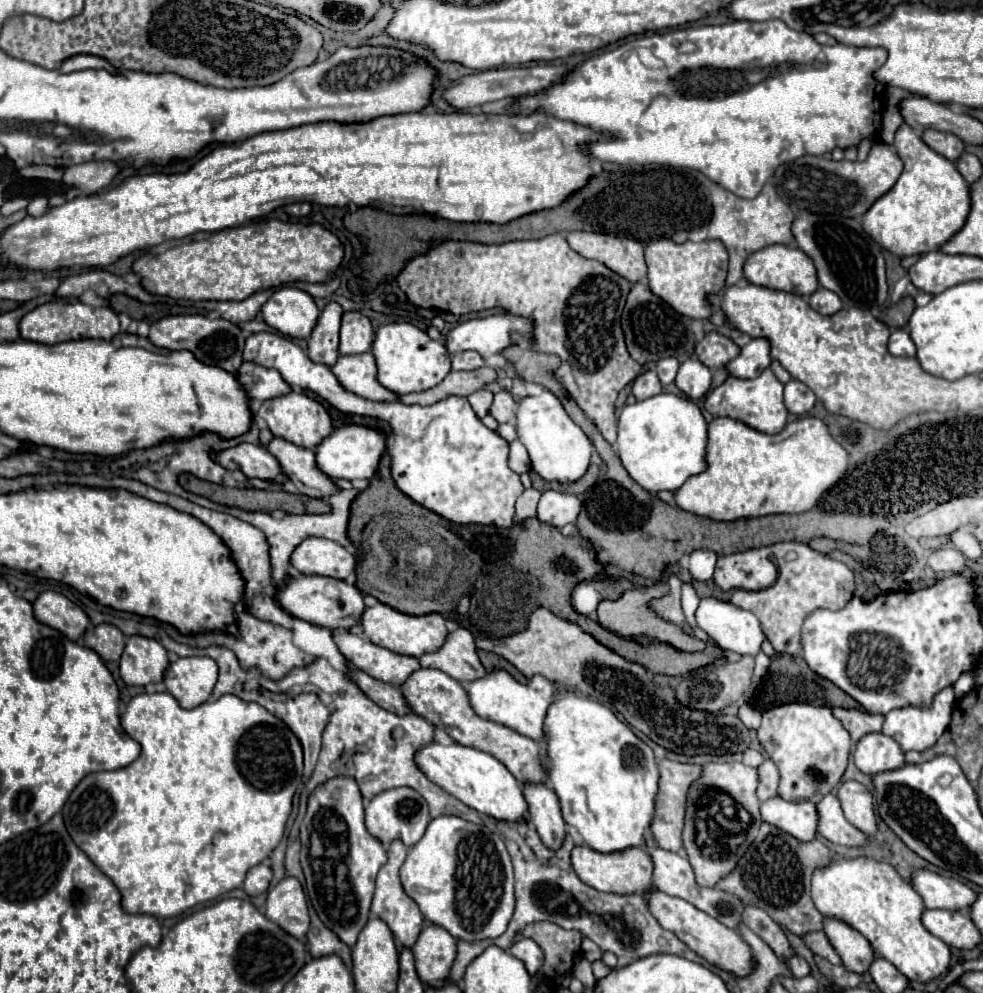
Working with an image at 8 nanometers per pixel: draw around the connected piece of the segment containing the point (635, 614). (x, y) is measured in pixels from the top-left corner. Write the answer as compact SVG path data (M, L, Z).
M682 566L668 567L664 580L662 580L660 584L654 584L652 588L634 588L634 590L628 590L628 592L624 592L624 596L622 596L620 600L614 600L614 602L610 602L610 600L600 602L600 606L598 606L598 622L600 622L604 628L608 628L608 630L612 630L612 632L616 632L616 634L620 634L620 636L624 636L624 638L632 638L632 636L638 636L638 634L646 634L646 636L650 636L650 638L654 638L654 640L668 642L668 644L672 644L674 648L684 650L684 652L702 650L702 648L704 648L704 642L702 642L702 640L698 640L698 638L692 636L692 634L686 634L686 632L684 632L682 628L678 628L676 624L670 624L668 620L662 620L662 616L654 616L654 612L650 612L650 608L646 608L646 604L650 604L650 600L656 600L658 596L666 596L668 594L669 586L666 580L671 574L678 576L682 582L692 582L692 574L686 572Z

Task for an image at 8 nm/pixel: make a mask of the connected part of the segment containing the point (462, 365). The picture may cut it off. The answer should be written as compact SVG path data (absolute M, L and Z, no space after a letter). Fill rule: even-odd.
M460 352L452 356L452 370L476 370L480 366L484 366L484 360L478 352Z

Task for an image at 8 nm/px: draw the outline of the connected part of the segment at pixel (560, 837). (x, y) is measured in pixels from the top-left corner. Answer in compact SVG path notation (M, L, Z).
M524 784L528 802L528 820L548 848L562 848L566 838L566 822L560 812L558 796L544 784Z

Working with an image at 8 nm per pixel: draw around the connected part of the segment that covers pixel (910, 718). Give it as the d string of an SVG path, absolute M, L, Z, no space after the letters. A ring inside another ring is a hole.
M946 688L942 690L936 698L934 698L934 704L930 708L898 708L898 710L892 710L886 714L884 718L884 726L882 726L882 732L890 738L894 738L900 748L904 752L908 750L926 750L926 748L932 748L936 744L936 740L942 736L942 732L948 728L950 724L950 712L954 708L954 690L952 688Z

